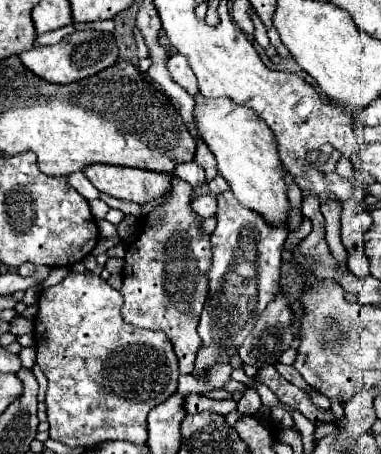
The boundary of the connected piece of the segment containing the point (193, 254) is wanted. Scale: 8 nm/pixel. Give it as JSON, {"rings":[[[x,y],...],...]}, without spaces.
{"rings":[[[174,175],[170,177],[172,189],[160,205],[142,217],[142,233],[126,247],[122,267],[124,283],[120,293],[124,297],[124,321],[136,327],[164,331],[174,345],[180,373],[186,375],[194,371],[194,357],[202,347],[202,339],[196,329],[208,297],[206,271],[210,269],[212,247],[210,235],[202,231],[202,219],[192,209],[194,189]]]}

